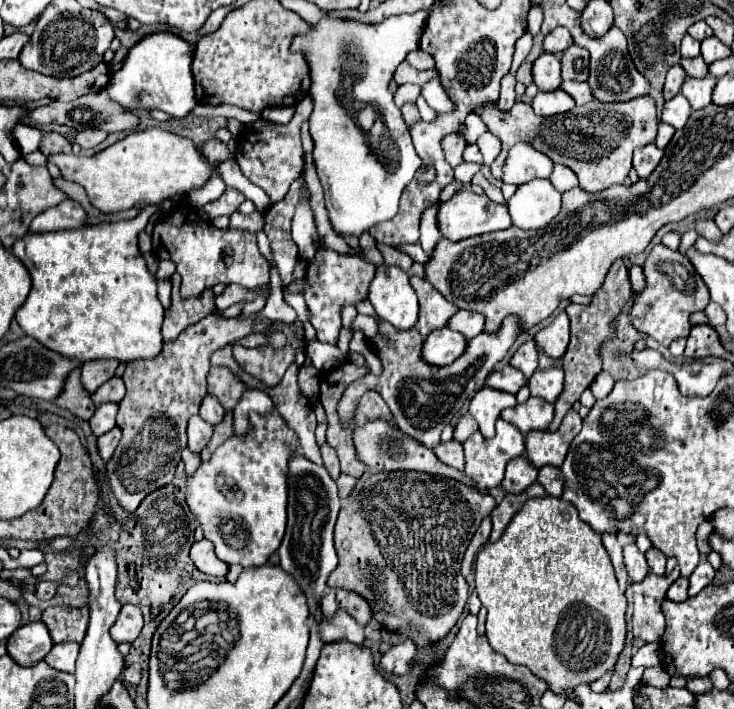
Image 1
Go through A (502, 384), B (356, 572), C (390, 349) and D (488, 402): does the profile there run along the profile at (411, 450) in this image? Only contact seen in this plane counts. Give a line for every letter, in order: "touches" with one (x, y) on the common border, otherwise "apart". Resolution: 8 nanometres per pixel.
A: apart
B: touches (423, 471)
C: touches (411, 437)
D: apart

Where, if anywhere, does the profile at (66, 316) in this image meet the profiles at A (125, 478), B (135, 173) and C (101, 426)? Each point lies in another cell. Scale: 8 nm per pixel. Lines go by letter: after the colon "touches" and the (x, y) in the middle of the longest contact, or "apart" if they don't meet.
A: touches (148, 358)
B: touches (139, 211)
C: apart

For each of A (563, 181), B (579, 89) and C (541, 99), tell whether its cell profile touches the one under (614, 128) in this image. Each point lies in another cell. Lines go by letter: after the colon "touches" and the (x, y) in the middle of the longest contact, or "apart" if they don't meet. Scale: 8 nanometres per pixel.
A: touches (566, 166)
B: touches (585, 103)
C: touches (552, 115)

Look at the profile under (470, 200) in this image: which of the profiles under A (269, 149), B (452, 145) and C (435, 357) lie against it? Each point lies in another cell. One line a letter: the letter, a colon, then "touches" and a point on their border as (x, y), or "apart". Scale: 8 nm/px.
A: apart
B: apart
C: apart

